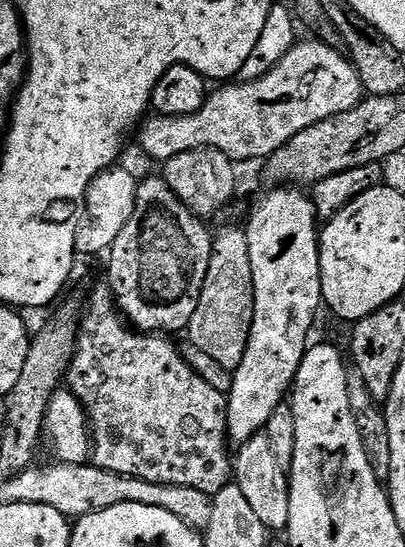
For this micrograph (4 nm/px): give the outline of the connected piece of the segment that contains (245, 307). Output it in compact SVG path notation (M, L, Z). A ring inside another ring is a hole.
M243 227L232 228L229 232L224 232L221 236L217 235L212 242L212 257L210 258L210 266L206 270L206 282L202 286L202 294L198 302L198 310L194 310L194 318L188 324L186 329L187 339L194 346L198 346L198 350L206 350L206 354L210 354L210 358L215 358L217 362L227 368L235 369L242 362L242 358L246 354L246 346L250 338L250 326L254 322L254 274L250 270L250 250L248 249L248 233Z

